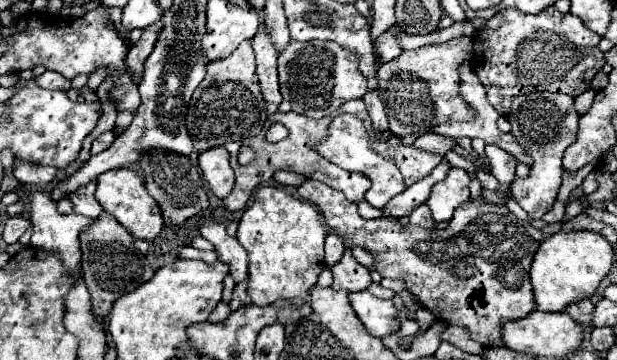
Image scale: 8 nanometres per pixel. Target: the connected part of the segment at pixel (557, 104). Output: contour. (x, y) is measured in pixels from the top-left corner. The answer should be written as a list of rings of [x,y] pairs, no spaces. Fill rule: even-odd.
[[[531,91],[521,93],[511,99],[511,111],[507,115],[511,123],[511,135],[523,147],[523,151],[533,159],[531,171],[525,179],[515,177],[511,183],[511,193],[515,201],[527,211],[531,219],[541,219],[551,211],[557,191],[561,187],[563,151],[575,143],[579,113],[573,107],[573,97],[567,93],[549,93],[549,91]]]

